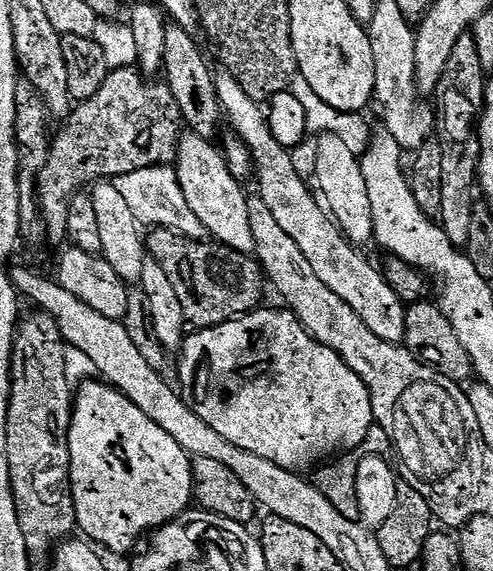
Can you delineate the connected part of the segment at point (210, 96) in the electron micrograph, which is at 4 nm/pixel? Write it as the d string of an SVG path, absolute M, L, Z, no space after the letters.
M168 25L165 32L162 73L165 75L167 86L173 92L173 100L177 100L177 108L181 112L186 129L202 138L214 139L219 125L225 122L225 115L221 100L217 96L215 74L207 63L206 56L199 51L195 37L192 31L181 28L179 25Z

